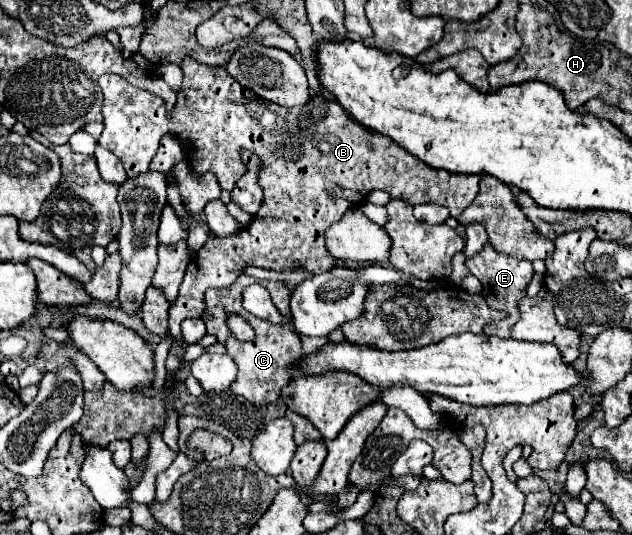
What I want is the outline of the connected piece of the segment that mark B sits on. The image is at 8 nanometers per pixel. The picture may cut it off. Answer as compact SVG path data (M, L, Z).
M184 58L180 64L184 72L184 82L178 92L176 106L172 110L166 108L164 100L158 96L152 96L140 88L134 88L128 84L122 76L116 74L104 74L98 84L104 92L104 132L100 136L100 144L112 150L124 164L126 174L138 176L148 170L156 148L160 144L160 138L164 134L172 134L180 140L186 160L190 166L198 172L214 172L218 184L222 190L232 190L236 180L246 172L246 164L240 158L240 148L254 152L262 166L258 182L264 190L264 204L260 212L254 214L254 220L244 226L240 232L236 232L230 238L218 238L214 234L208 236L206 246L200 248L192 262L188 264L188 272L184 276L184 282L180 286L180 294L176 302L170 306L170 336L176 338L176 342L182 348L182 356L188 348L188 344L182 338L182 320L186 318L200 318L204 312L204 292L208 288L228 288L234 284L234 280L240 276L240 270L244 266L260 266L260 268L272 268L272 270L294 270L294 268L306 268L310 272L326 272L334 268L336 258L328 254L328 248L324 244L326 230L340 218L344 218L344 212L350 208L358 208L366 202L366 196L372 190L384 190L392 198L404 200L408 204L442 204L450 210L450 214L456 218L460 212L474 200L478 194L478 180L480 176L452 176L444 170L432 170L416 156L410 156L406 150L402 150L398 144L394 144L390 138L384 138L380 134L374 134L370 130L364 130L356 120L352 120L344 108L336 100L328 100L326 96L312 96L308 104L296 106L296 108L284 108L278 104L272 104L268 100L262 100L252 90L242 88L224 68L212 68L206 64L200 64L192 58Z

